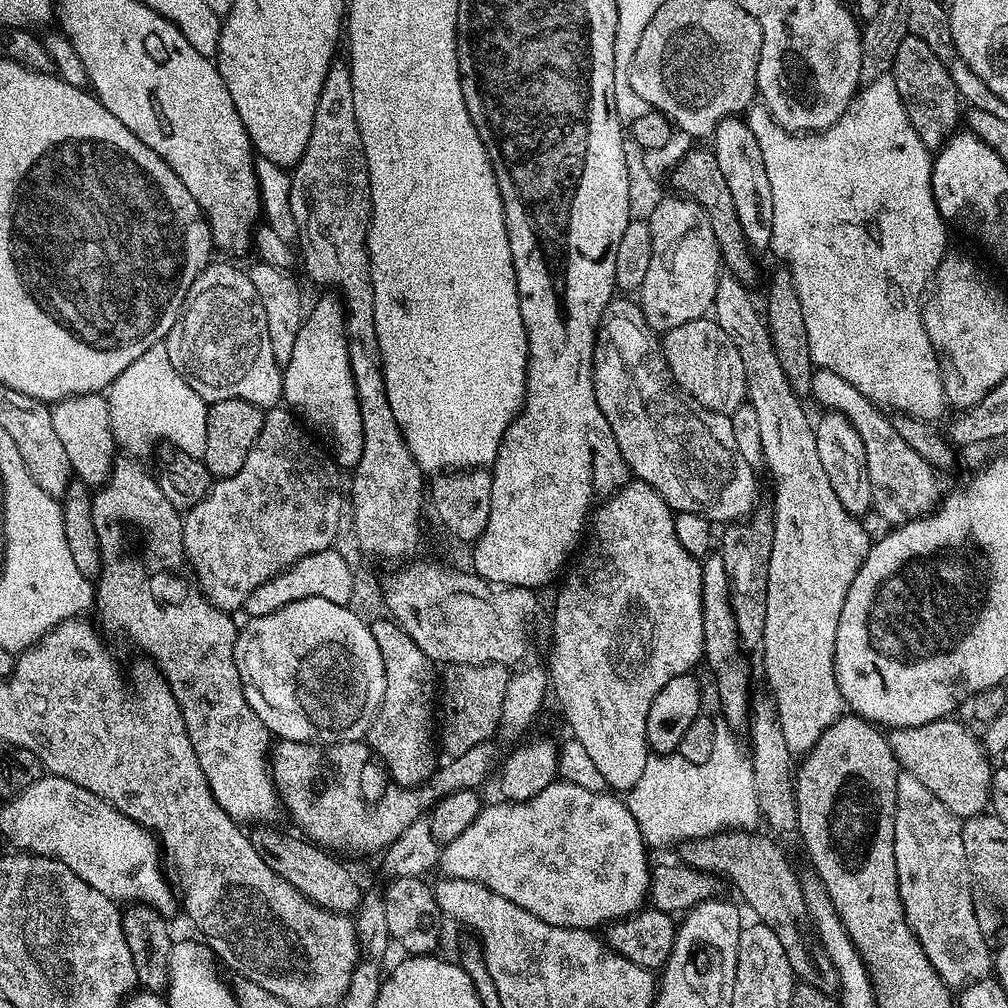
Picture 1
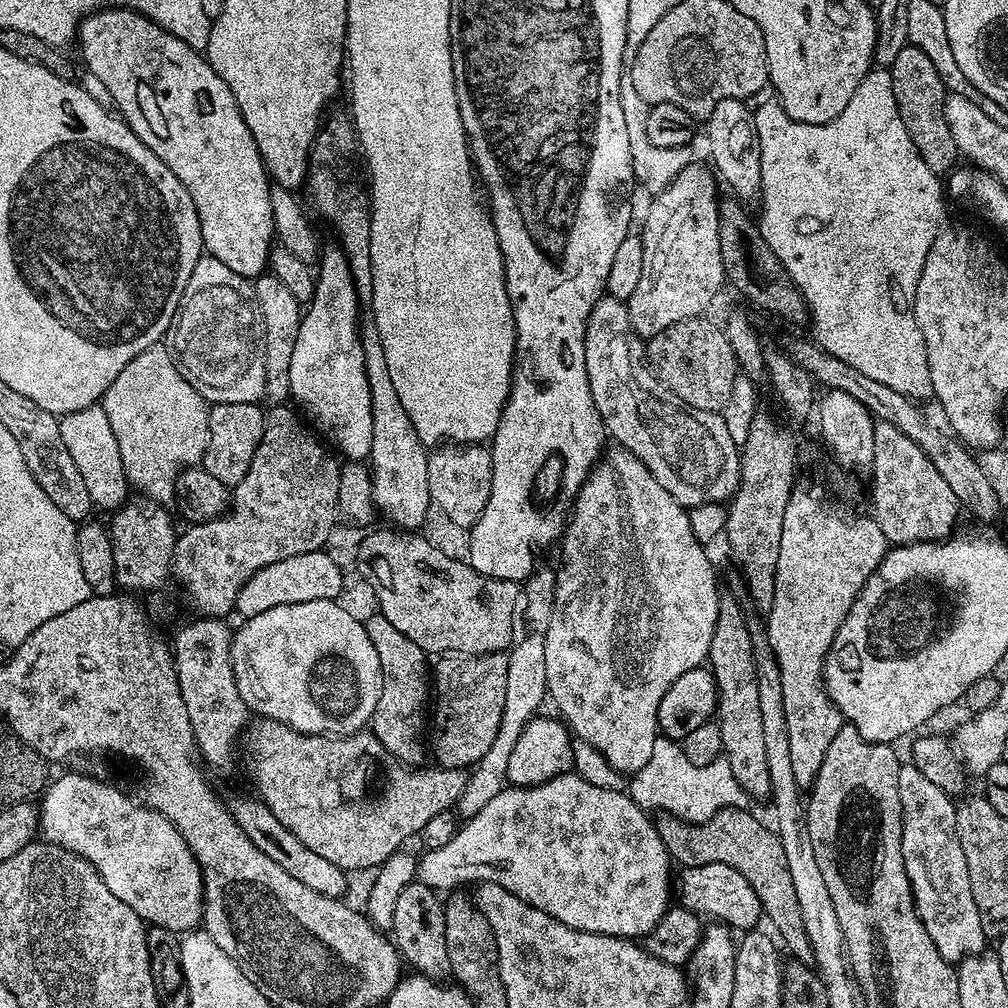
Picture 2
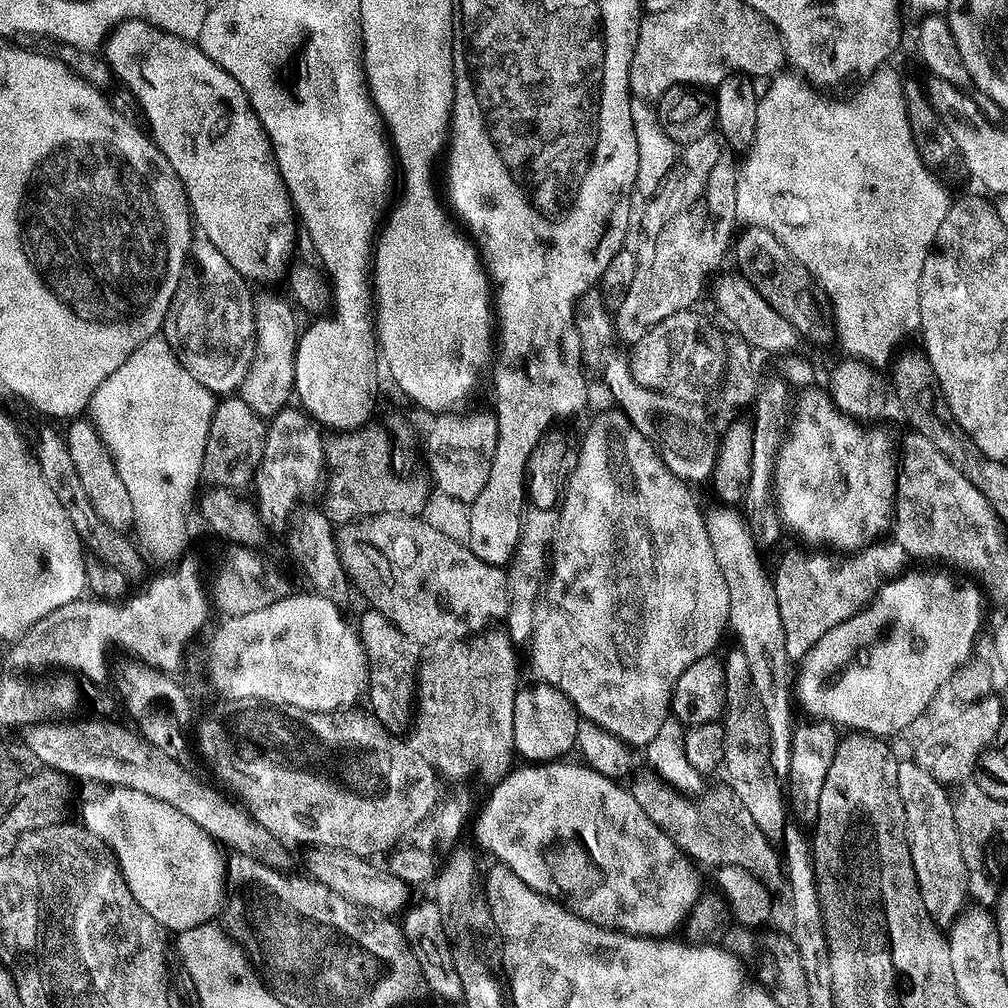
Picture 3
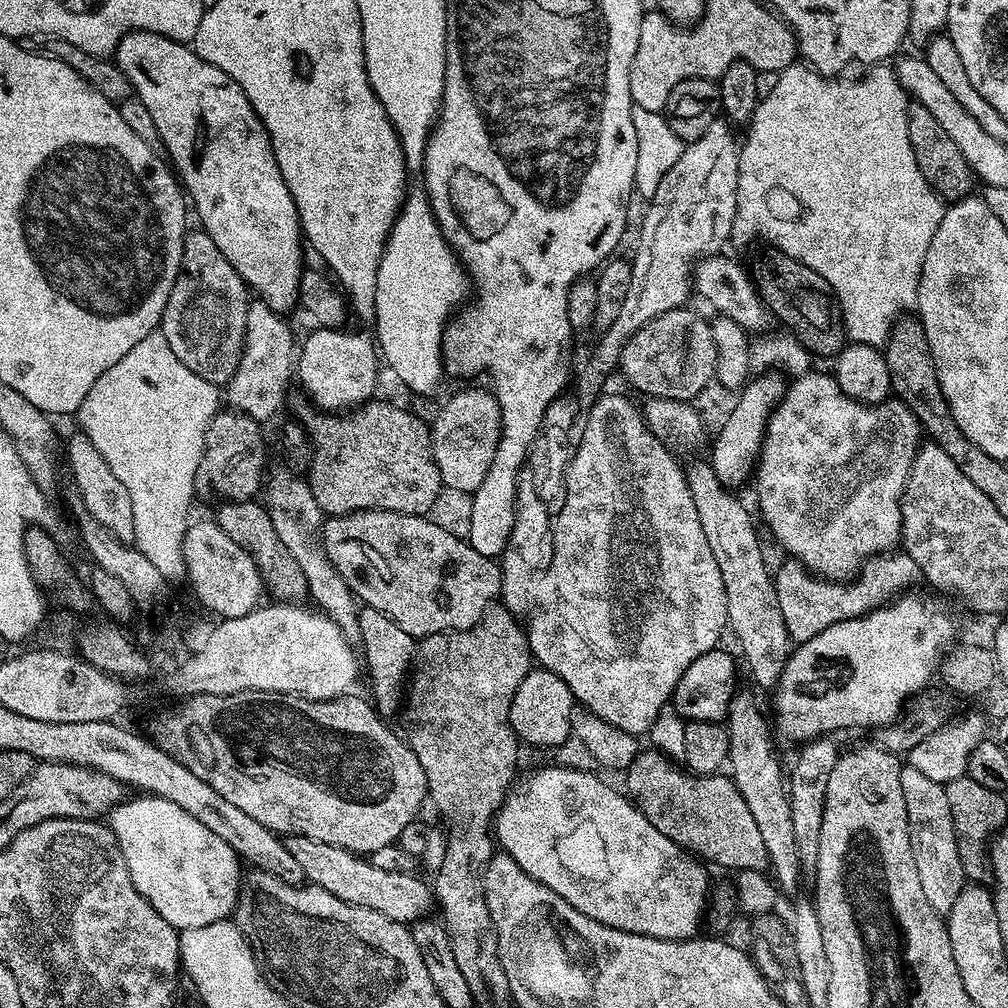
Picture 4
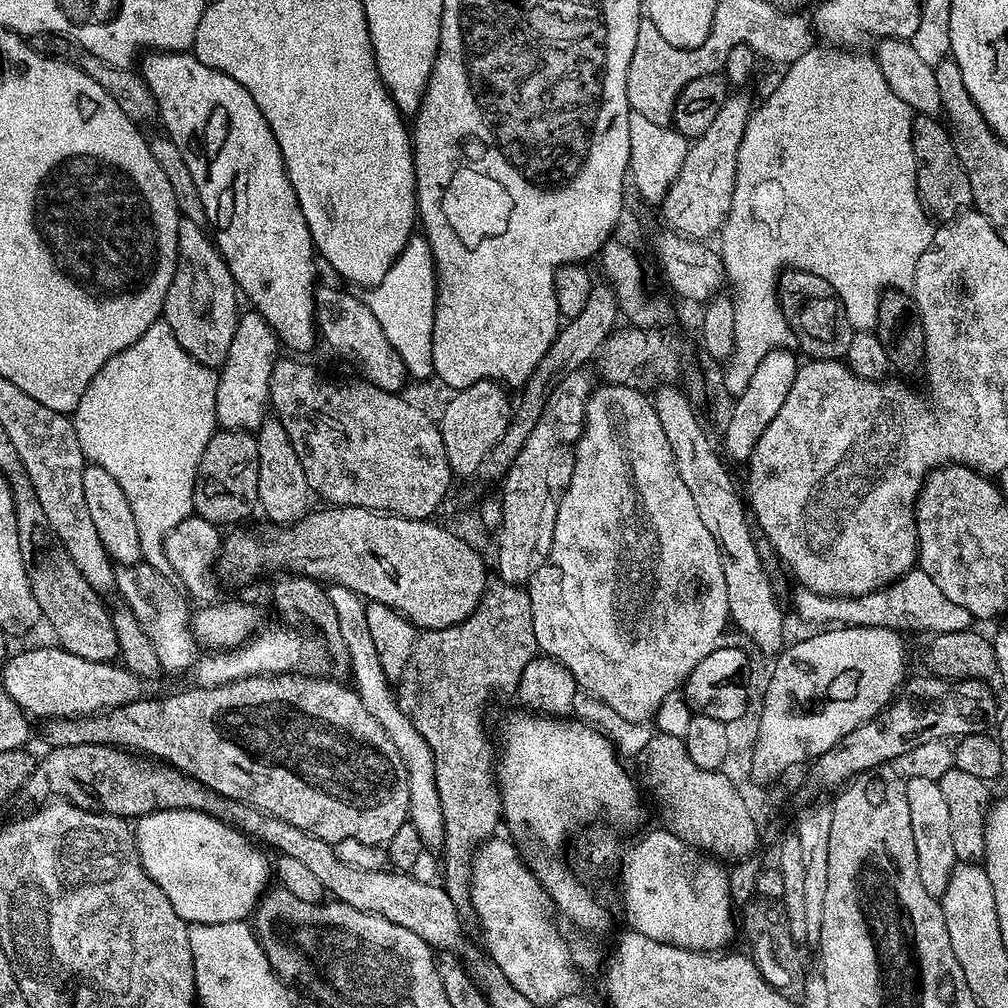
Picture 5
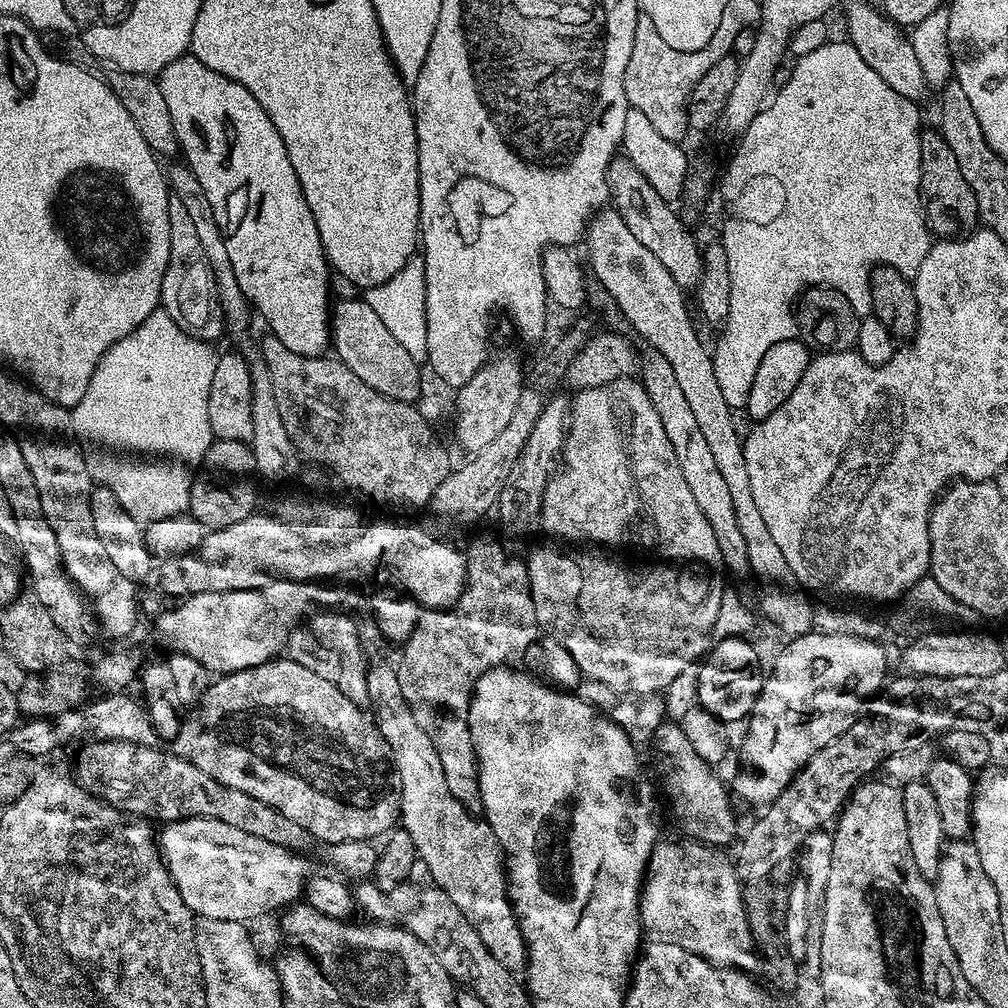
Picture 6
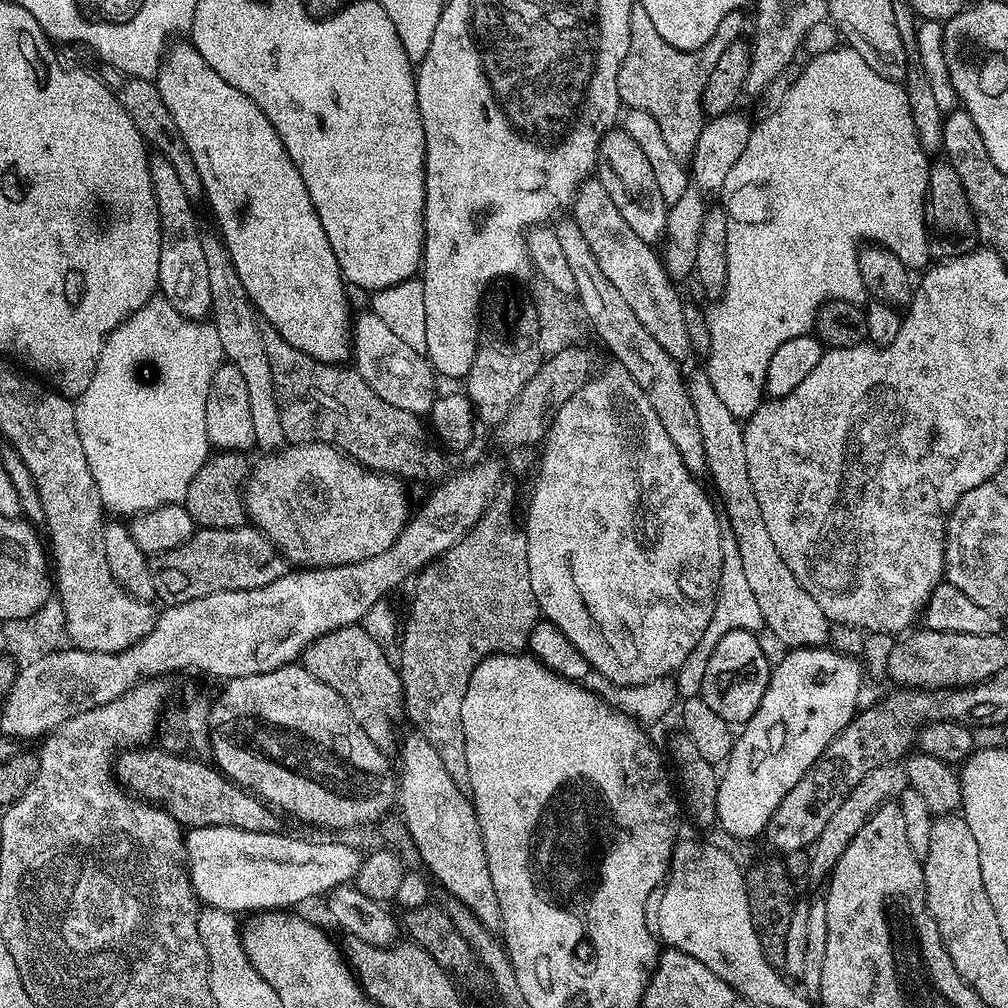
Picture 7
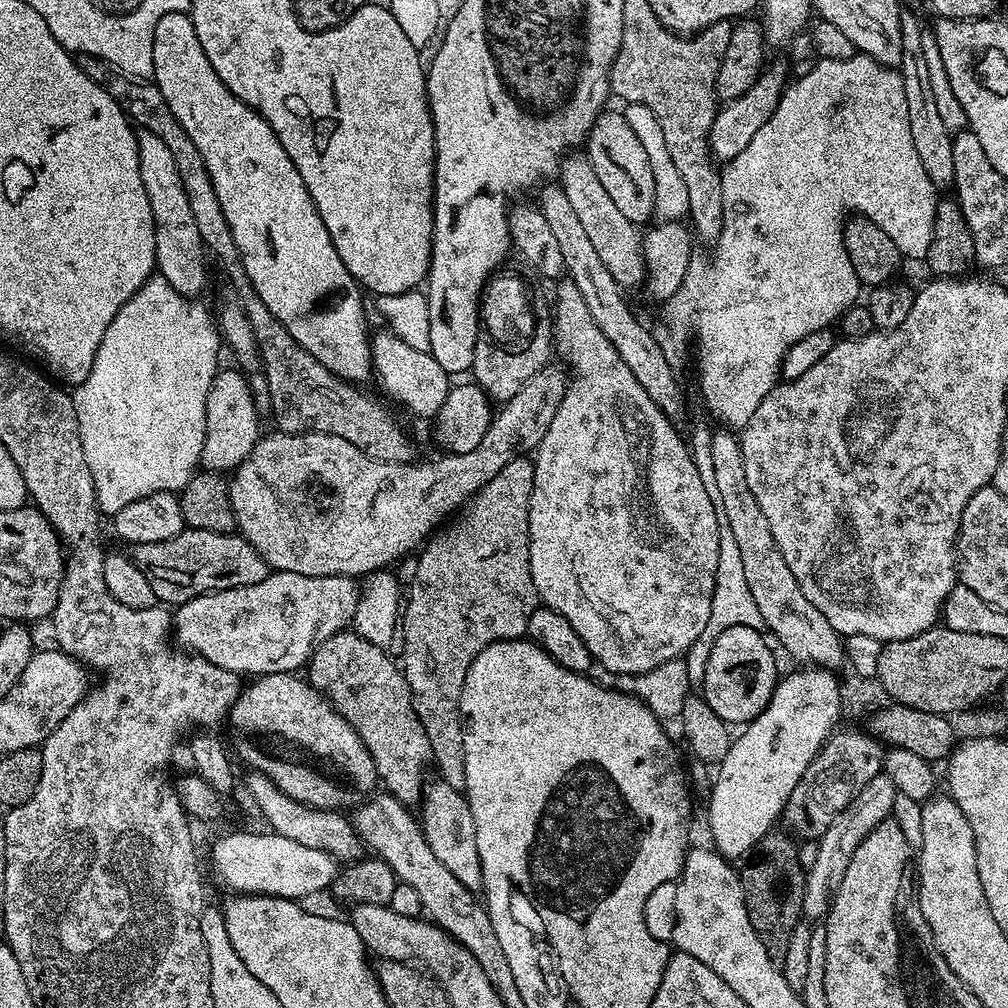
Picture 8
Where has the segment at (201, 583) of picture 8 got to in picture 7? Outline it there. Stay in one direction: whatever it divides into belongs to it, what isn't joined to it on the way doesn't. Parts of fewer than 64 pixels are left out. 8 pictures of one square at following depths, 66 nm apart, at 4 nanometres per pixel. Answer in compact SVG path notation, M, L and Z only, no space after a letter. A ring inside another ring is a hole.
M251 526L242 528L197 527L189 540L174 550L159 552L150 560L150 578L154 578L154 590L165 605L190 602L194 598L206 598L206 594L254 590L258 586L270 586L278 578L287 576L290 565L284 555L274 547L260 531Z

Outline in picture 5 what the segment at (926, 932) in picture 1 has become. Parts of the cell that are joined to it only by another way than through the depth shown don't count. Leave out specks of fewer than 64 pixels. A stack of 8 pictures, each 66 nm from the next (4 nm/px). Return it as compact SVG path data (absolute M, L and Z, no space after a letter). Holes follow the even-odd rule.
M910 778L904 785L906 802L910 805L910 826L914 830L914 850L918 850L918 874L926 894L941 897L950 882L950 874L956 869L954 841L950 838L950 813L939 783L930 778Z

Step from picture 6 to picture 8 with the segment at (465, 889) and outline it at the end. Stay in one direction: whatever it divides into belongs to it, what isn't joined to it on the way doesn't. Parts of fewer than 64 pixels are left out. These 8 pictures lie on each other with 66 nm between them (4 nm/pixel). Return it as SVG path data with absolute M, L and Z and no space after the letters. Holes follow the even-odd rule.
M439 778L433 780L433 784L431 781L425 787L418 805L418 819L420 828L424 832L424 838L430 846L430 850L434 852L434 858L438 858L438 862L442 862L442 866L446 866L446 870L450 870L450 874L454 874L454 878L458 878L458 882L462 882L462 886L479 893L483 889L484 879L482 878L482 862L478 858L478 838L474 834L474 818L470 814L468 798L461 789L452 788L445 780Z

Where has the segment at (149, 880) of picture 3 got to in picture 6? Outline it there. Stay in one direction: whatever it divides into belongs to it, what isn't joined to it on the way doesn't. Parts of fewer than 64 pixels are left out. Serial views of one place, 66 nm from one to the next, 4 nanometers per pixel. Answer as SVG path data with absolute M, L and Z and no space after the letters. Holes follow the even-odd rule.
M186 818L165 823L161 828L164 829L161 832L159 829L158 847L174 886L178 886L189 910L205 920L253 922L252 920L274 911L275 908L280 910L297 903L301 899L304 885L310 879L307 855L274 846L270 842L262 842L262 838L254 838L254 834L246 834L234 826L226 826L226 822L221 820Z

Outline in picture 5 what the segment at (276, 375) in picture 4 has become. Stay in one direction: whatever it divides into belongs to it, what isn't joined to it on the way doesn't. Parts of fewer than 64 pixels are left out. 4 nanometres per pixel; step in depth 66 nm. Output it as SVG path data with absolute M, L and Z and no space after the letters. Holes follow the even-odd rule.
M254 310L241 315L236 322L234 338L216 378L216 422L221 429L237 428L243 432L255 433L266 419L270 408L268 391L270 374L278 359L276 332Z

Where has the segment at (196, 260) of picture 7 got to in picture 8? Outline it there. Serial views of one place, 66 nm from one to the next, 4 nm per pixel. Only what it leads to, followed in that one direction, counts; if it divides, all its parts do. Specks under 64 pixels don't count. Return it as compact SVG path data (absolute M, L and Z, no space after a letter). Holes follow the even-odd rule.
M140 128L136 132L138 142L138 170L142 170L142 186L146 186L146 198L150 198L150 211L154 213L154 246L156 247L156 272L170 282L181 294L196 298L207 282L208 268L204 265L206 249L202 234L198 234L198 225L190 211L190 198L186 198L186 186L178 174L170 149L162 138L150 130Z

